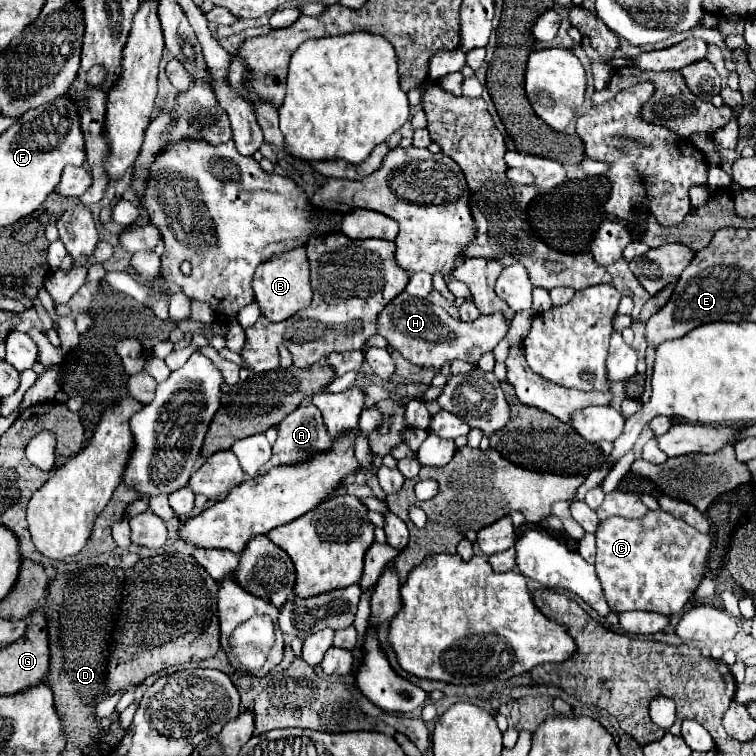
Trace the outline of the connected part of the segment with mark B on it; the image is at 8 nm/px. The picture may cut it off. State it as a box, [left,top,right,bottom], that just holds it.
[252,248,312,322]

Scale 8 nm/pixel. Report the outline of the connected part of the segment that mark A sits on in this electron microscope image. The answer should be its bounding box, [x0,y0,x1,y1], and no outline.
[260,404,332,474]

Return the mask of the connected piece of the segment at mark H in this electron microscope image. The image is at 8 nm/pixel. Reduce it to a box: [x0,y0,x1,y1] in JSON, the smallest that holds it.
[378,292,508,368]

